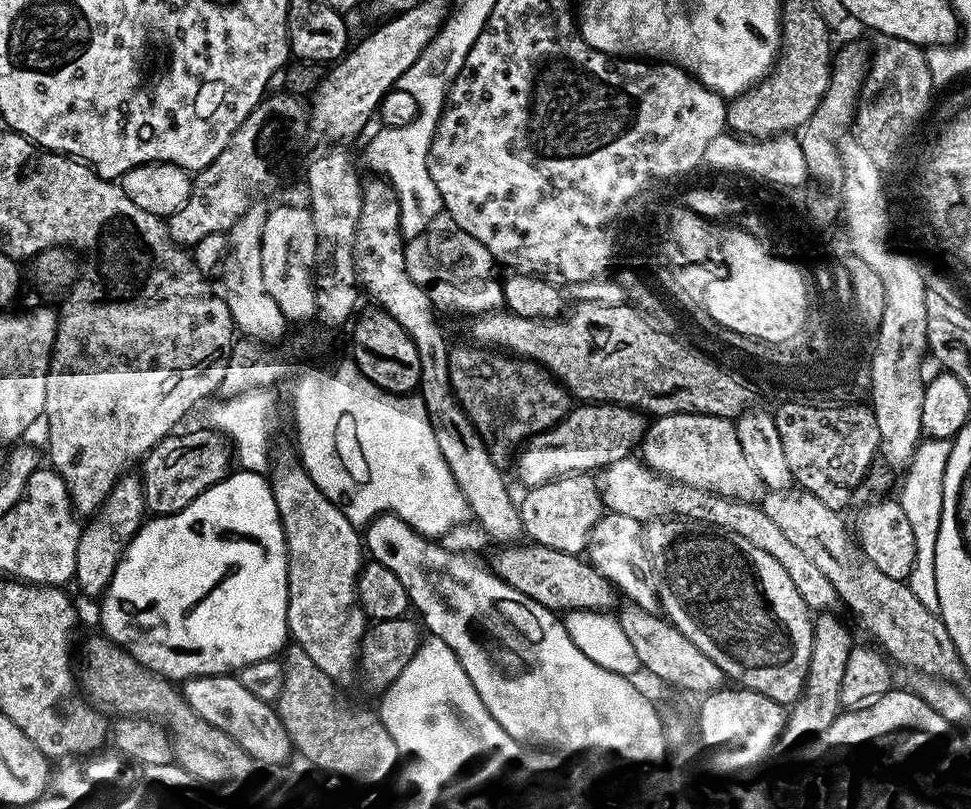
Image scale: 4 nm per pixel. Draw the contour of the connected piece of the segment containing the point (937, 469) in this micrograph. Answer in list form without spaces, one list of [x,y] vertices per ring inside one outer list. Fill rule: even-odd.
[[[921,439],[917,444],[912,461],[903,473],[904,485],[900,488],[898,499],[902,510],[906,510],[906,518],[914,530],[914,566],[910,570],[906,583],[914,590],[914,598],[926,606],[926,610],[939,613],[938,578],[934,570],[938,530],[942,518],[942,486],[946,474],[946,462],[950,458],[951,443],[947,439]]]

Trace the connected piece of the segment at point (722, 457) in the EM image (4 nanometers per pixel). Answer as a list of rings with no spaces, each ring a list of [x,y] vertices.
[[[675,412],[669,416],[657,416],[644,429],[643,448],[643,463],[671,480],[709,488],[721,496],[733,498],[752,498],[756,491],[761,491],[758,474],[754,474],[754,466],[750,466],[750,462],[746,462],[746,454],[742,454],[736,426],[731,419],[701,416],[699,412]]]

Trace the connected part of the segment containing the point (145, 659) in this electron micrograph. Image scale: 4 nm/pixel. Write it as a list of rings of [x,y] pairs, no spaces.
[[[233,471],[210,486],[198,498],[194,498],[185,508],[175,512],[173,516],[157,516],[149,519],[136,533],[124,556],[114,570],[114,578],[105,590],[100,608],[100,624],[103,635],[126,649],[142,666],[151,672],[157,672],[173,682],[183,682],[195,676],[227,676],[239,673],[240,669],[250,666],[250,662],[262,662],[273,659],[283,653],[289,643],[288,634],[288,555],[284,531],[278,518],[278,506],[272,497],[272,485],[261,473]]]

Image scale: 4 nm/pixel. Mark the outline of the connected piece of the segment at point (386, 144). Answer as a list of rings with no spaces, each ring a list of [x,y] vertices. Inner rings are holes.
[[[380,130],[380,133],[369,142],[364,148],[364,160],[373,168],[373,173],[383,174],[395,188],[400,204],[400,227],[407,239],[417,239],[423,235],[430,222],[438,215],[443,213],[444,203],[442,202],[441,192],[436,186],[433,173],[430,171],[430,160],[424,157],[424,148],[416,140],[391,140],[389,133]]]

